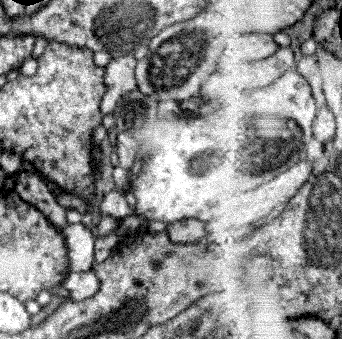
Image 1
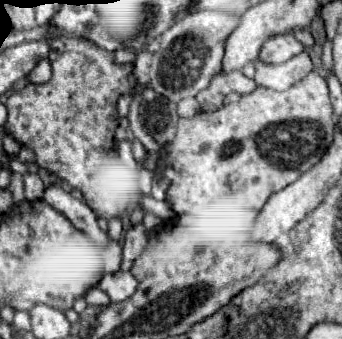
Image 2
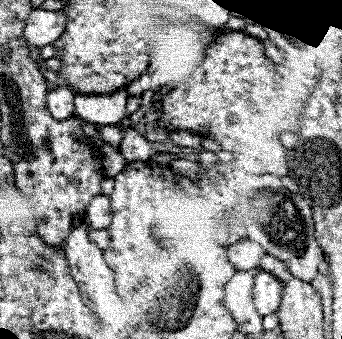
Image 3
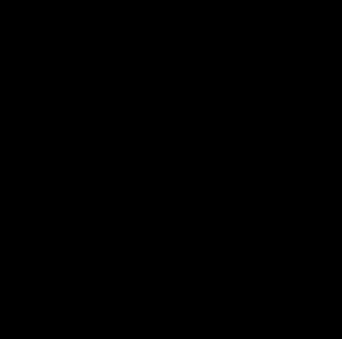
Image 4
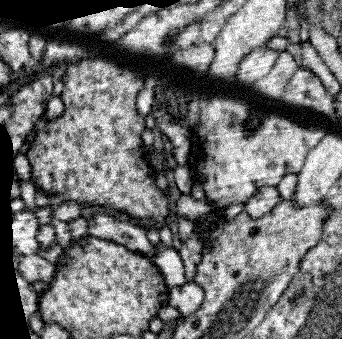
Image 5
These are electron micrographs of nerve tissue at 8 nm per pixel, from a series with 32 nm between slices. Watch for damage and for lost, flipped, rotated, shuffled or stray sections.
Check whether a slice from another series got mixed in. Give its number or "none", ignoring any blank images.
none

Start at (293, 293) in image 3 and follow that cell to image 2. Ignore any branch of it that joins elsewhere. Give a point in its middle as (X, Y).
(298, 6)

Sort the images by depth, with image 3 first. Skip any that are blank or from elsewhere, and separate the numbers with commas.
3, 1, 5, 2

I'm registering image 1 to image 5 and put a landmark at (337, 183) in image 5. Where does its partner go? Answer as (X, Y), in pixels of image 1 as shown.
(255, 232)

